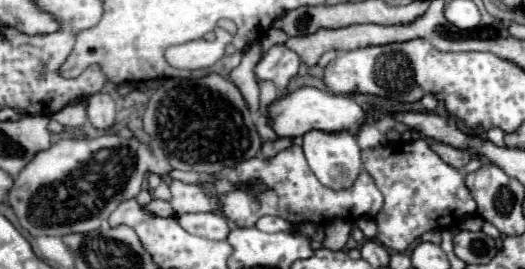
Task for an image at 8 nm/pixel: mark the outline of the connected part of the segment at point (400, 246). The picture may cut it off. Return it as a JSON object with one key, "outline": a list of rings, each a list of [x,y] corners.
{"outline":[[[424,138],[392,142],[376,150],[362,150],[362,162],[384,196],[384,206],[376,214],[376,240],[380,244],[384,242],[392,252],[404,252],[424,232],[446,230],[448,226],[458,224],[462,216],[476,212],[476,200],[468,186],[464,186],[464,174],[432,152]]]}

